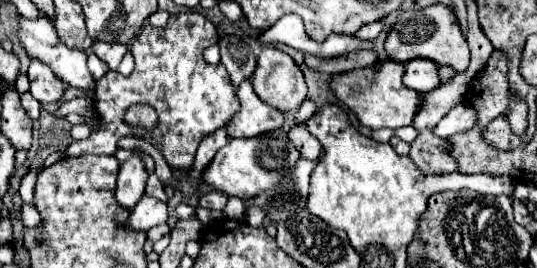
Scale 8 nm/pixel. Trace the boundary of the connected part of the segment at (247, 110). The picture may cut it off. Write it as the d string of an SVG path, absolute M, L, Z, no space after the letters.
M244 80L240 84L240 88L236 90L236 96L242 108L226 126L230 138L256 138L264 132L282 128L284 114L264 104L252 90L250 80Z

